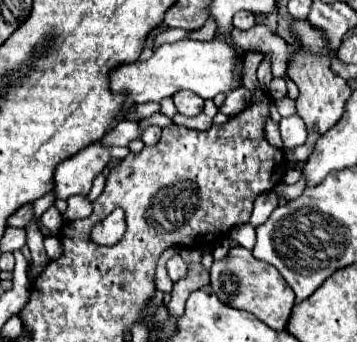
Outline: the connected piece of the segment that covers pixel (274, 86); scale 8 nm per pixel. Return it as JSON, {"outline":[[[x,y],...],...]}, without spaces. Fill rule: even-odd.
{"outline":[[[274,78],[270,84],[270,96],[274,100],[282,100],[286,98],[286,80],[284,78]]]}

